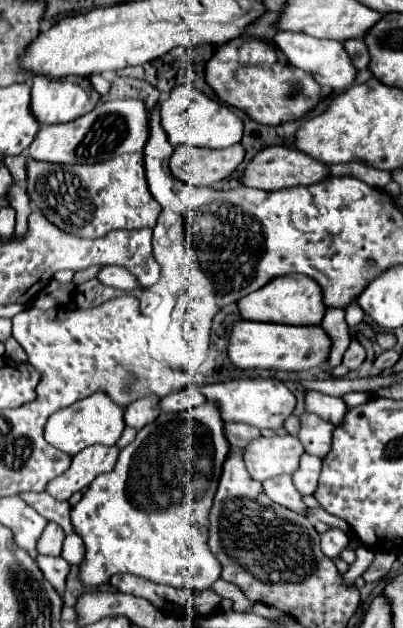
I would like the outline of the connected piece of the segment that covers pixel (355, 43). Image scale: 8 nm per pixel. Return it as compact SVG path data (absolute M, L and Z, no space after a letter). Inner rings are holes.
M350 39L350 41L346 41L344 49L352 57L356 69L366 69L368 67L370 55L368 55L368 47L366 47L366 43L362 39Z

